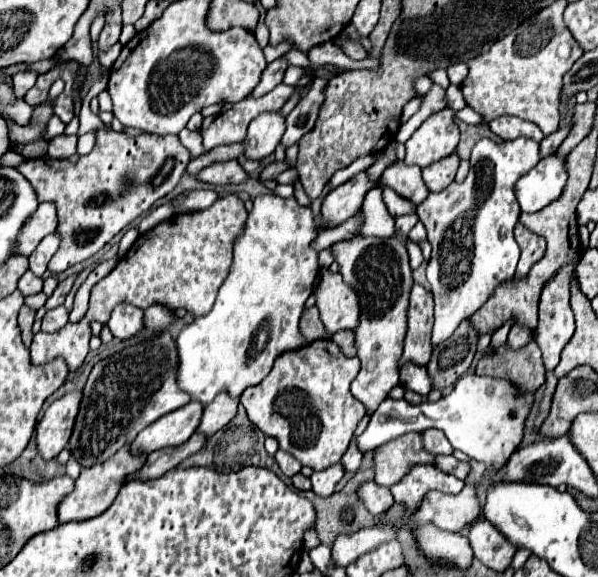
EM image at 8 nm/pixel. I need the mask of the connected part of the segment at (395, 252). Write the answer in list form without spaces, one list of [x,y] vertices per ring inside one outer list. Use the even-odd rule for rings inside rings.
[[[416,213],[396,218],[398,238],[378,240],[360,234],[348,242],[338,242],[332,246],[336,262],[340,264],[340,274],[352,288],[356,288],[360,296],[362,314],[360,326],[356,328],[356,348],[362,368],[352,382],[352,394],[366,406],[366,414],[374,414],[390,390],[398,386],[398,356],[406,334],[406,306],[412,288],[412,270],[404,240],[418,220]]]

